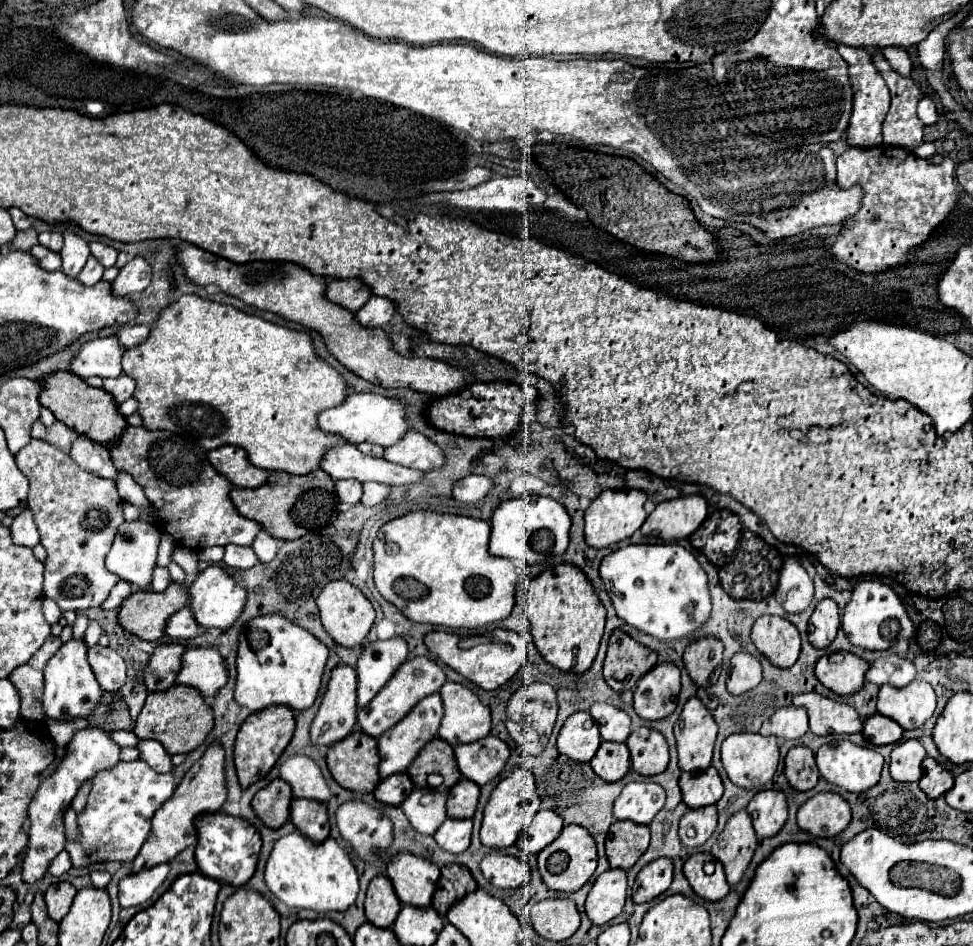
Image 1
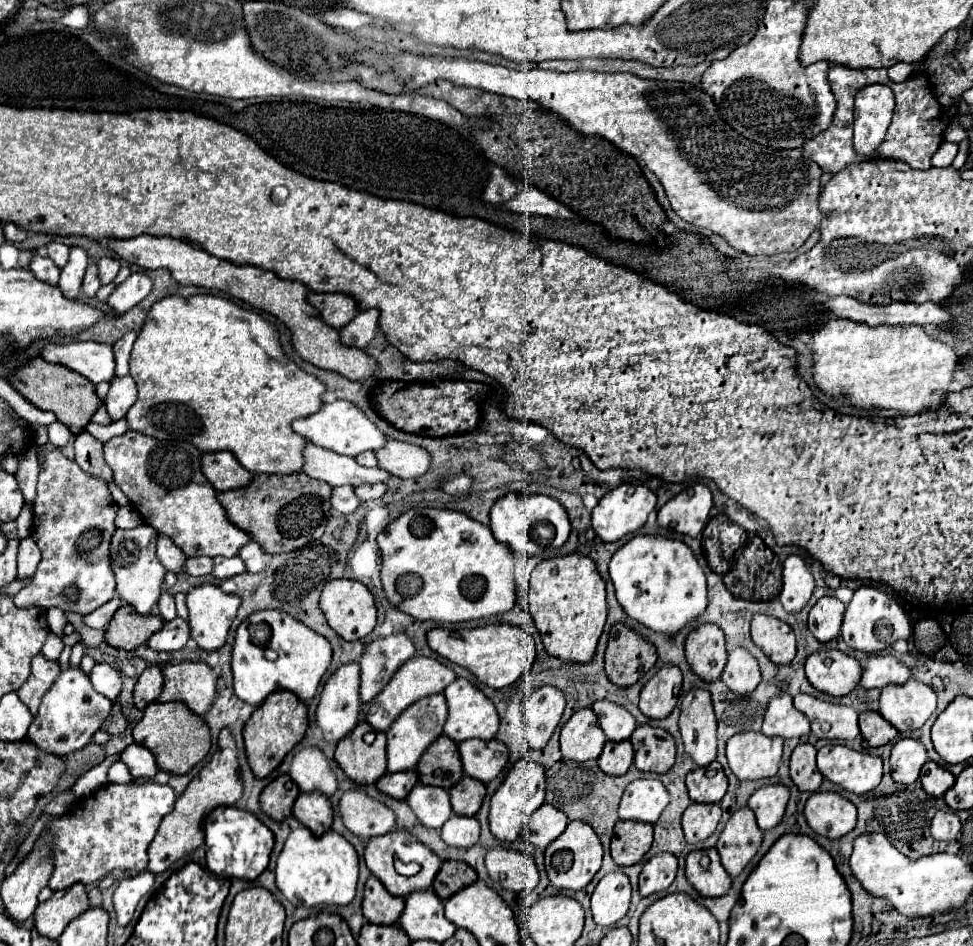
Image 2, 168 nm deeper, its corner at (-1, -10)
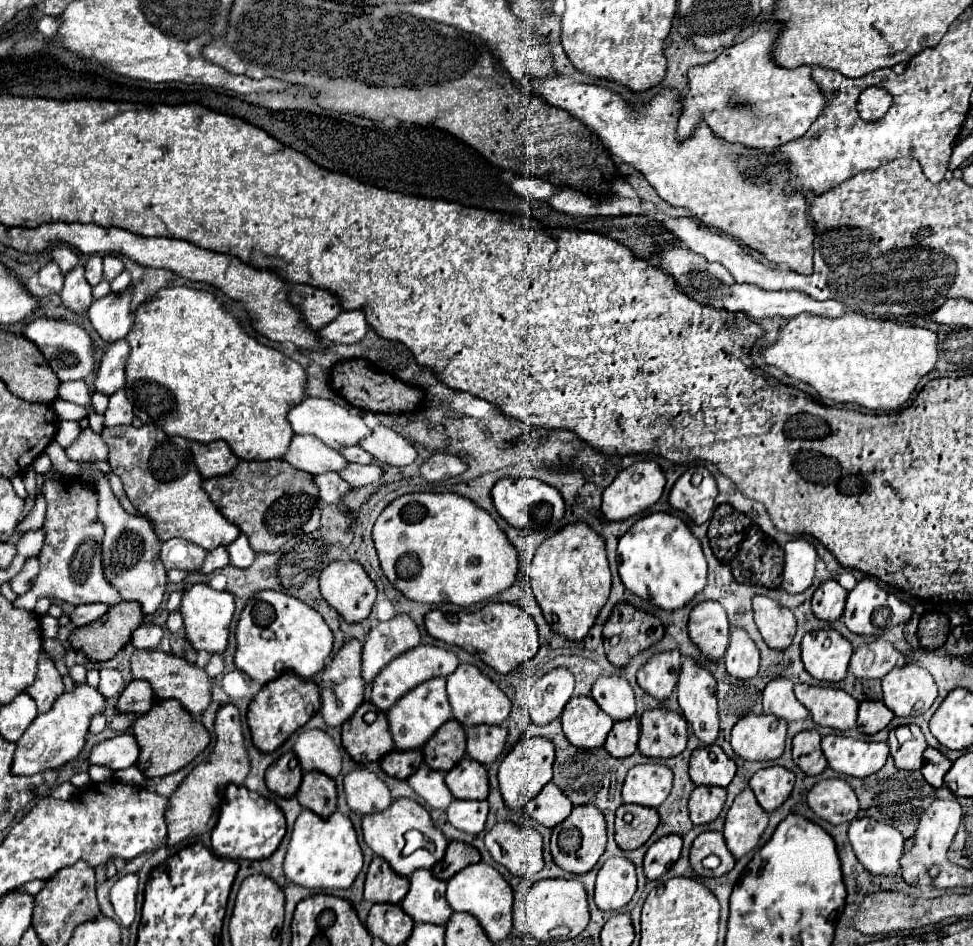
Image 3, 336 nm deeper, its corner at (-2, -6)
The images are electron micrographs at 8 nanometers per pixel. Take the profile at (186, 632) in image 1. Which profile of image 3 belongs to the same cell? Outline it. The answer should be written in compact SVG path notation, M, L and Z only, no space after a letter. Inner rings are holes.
M142 625L134 631L132 635L132 645L136 649L156 649L158 643L162 641L164 629L158 625Z

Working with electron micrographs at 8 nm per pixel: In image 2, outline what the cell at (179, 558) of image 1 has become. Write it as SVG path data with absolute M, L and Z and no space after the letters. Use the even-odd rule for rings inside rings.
M159 535L157 539L157 557L165 565L165 569L173 573L179 573L185 563L185 555L173 545L173 541L167 535Z

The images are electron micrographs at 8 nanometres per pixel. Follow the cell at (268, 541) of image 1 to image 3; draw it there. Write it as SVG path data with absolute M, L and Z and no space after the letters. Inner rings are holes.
M240 535L236 541L232 541L228 547L228 553L230 553L230 561L234 567L250 567L254 557L256 557L256 551L250 549L250 543L246 541L244 535Z

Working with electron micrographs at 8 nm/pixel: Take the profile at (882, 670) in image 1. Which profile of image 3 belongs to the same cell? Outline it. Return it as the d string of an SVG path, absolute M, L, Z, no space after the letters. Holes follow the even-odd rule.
M876 639L872 643L856 647L850 659L850 671L858 679L882 679L894 667L902 665L906 665L904 655L884 639Z

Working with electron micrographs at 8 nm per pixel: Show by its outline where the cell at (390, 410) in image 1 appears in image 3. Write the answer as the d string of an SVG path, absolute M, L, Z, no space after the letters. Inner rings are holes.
M306 397L300 405L294 405L288 413L288 421L290 421L294 433L314 435L324 445L328 445L336 451L358 445L362 439L366 439L372 433L372 429L368 429L368 425L364 423L364 417L360 413L354 413L350 407L338 405L330 399L318 399L318 397Z

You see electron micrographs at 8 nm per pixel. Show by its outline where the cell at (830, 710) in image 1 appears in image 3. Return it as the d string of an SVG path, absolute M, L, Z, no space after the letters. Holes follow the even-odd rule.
M796 685L796 699L810 711L816 725L848 731L856 727L858 701L840 689Z

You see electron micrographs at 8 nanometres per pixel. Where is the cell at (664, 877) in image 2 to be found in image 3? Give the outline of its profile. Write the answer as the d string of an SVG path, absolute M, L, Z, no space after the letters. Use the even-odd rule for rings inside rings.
M666 835L658 839L644 857L644 875L648 879L658 879L668 871L668 865L674 865L680 857L682 837L680 835Z

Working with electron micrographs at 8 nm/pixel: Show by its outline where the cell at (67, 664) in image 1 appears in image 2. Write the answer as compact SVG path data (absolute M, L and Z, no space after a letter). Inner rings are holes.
M69 667L67 671L61 671L55 685L49 689L49 693L45 693L39 713L27 731L27 739L41 751L65 757L77 749L83 749L91 741L93 733L103 725L109 711L111 701L93 689L89 677L81 669Z

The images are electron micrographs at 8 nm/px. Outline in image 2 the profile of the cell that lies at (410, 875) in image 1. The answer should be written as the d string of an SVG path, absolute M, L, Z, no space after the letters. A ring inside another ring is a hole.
M393 829L391 833L371 837L365 843L365 863L371 869L371 873L381 879L381 883L387 887L387 891L397 895L397 897L407 897L409 893L413 893L417 889L429 889L431 883L433 883L433 877L437 875L437 869L441 867L441 859L427 845L423 845L411 831L407 831L407 829ZM395 853L405 863L409 863L409 861L421 863L421 867L423 867L421 873L417 873L415 877L401 877L401 875L397 875L397 871L393 867L393 855Z

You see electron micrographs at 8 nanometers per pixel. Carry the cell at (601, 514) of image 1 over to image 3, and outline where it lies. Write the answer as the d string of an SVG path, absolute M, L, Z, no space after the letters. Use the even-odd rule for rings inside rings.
M644 461L644 463L636 463L628 469L624 469L614 481L612 485L608 485L602 493L602 513L608 521L626 521L632 515L644 513L646 509L650 509L662 495L666 485L666 479L660 471L660 467L654 461Z

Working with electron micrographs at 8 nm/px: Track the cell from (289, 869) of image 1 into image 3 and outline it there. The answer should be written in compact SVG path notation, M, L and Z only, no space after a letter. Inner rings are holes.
M302 809L300 817L294 823L290 845L288 845L286 859L284 859L286 881L300 885L300 887L308 887L308 889L348 889L348 887L352 887L360 869L362 869L362 851L360 851L358 837L356 837L356 831L354 831L350 819L338 811L332 813L328 819L320 819L312 811Z

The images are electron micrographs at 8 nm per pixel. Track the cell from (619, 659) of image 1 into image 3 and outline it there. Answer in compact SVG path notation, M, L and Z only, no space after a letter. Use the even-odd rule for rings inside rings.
M620 603L604 625L606 657L616 667L626 667L632 657L656 645L664 635L660 619Z

